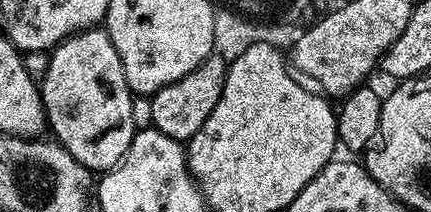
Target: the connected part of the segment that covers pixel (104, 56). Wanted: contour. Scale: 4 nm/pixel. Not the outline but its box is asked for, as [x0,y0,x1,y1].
[39,30,135,172]

